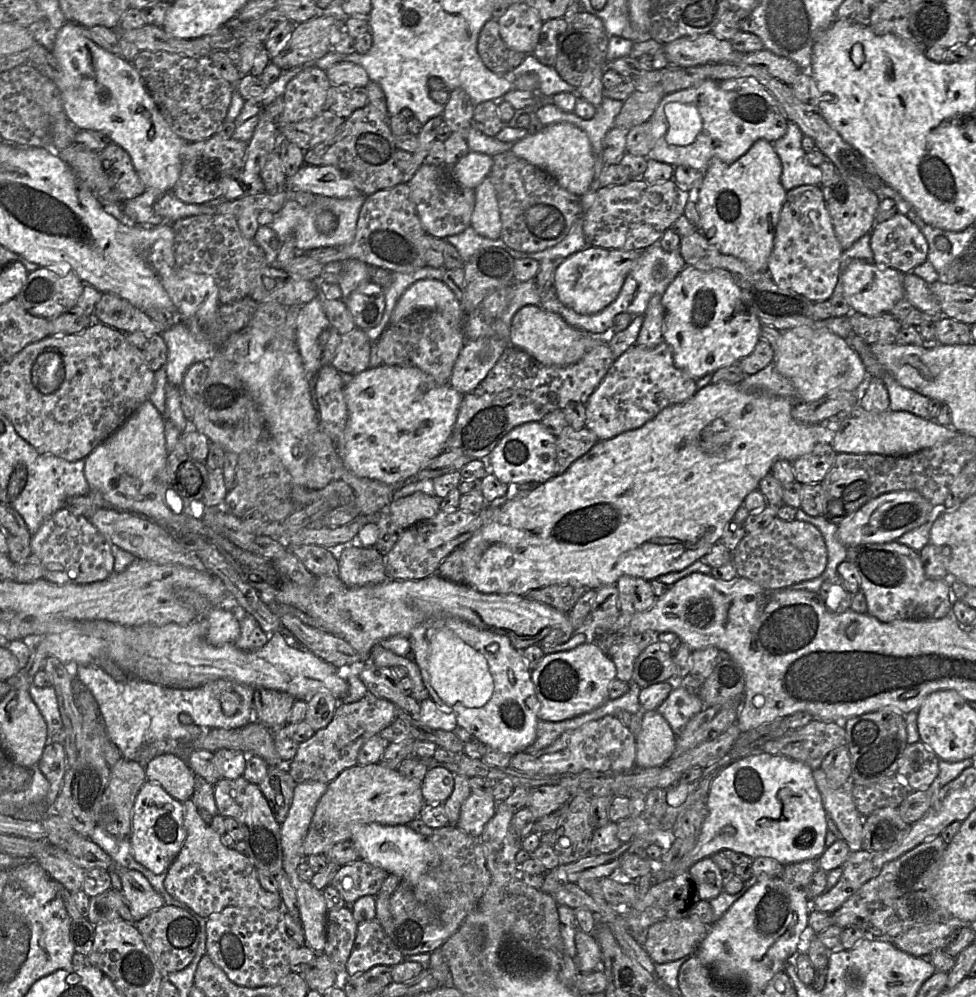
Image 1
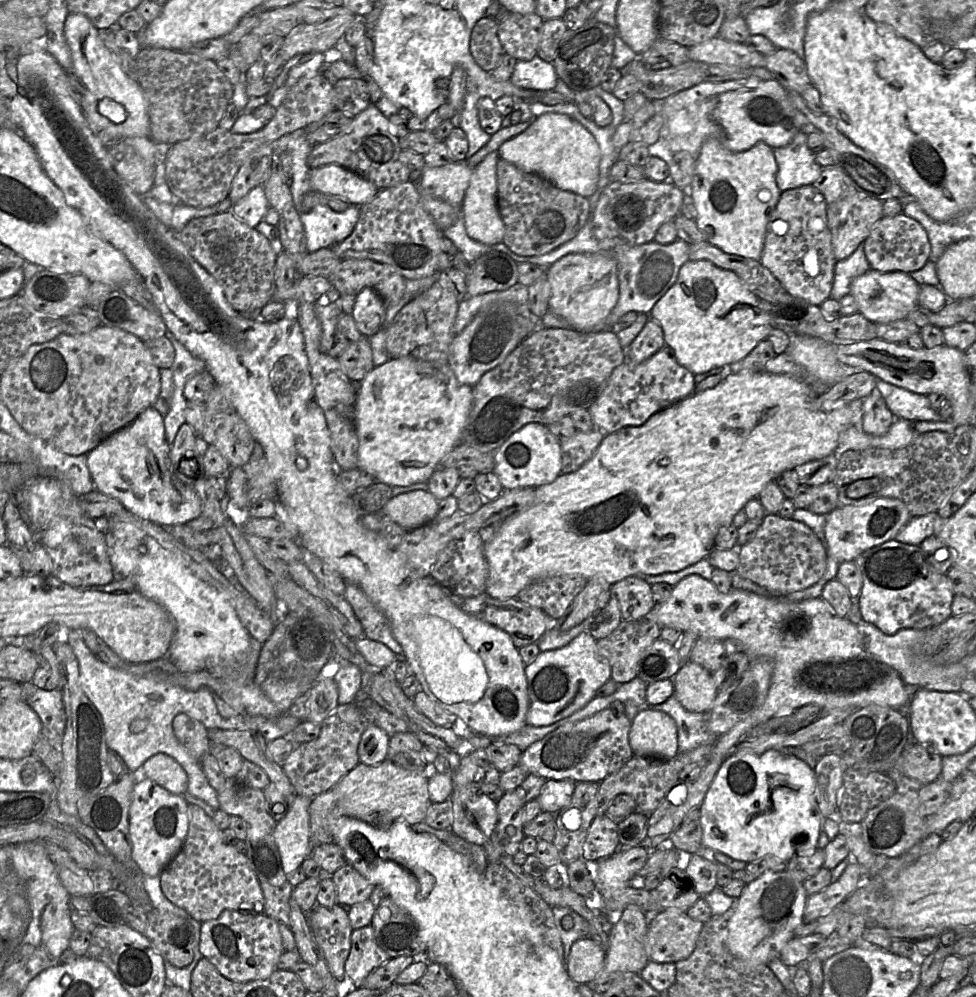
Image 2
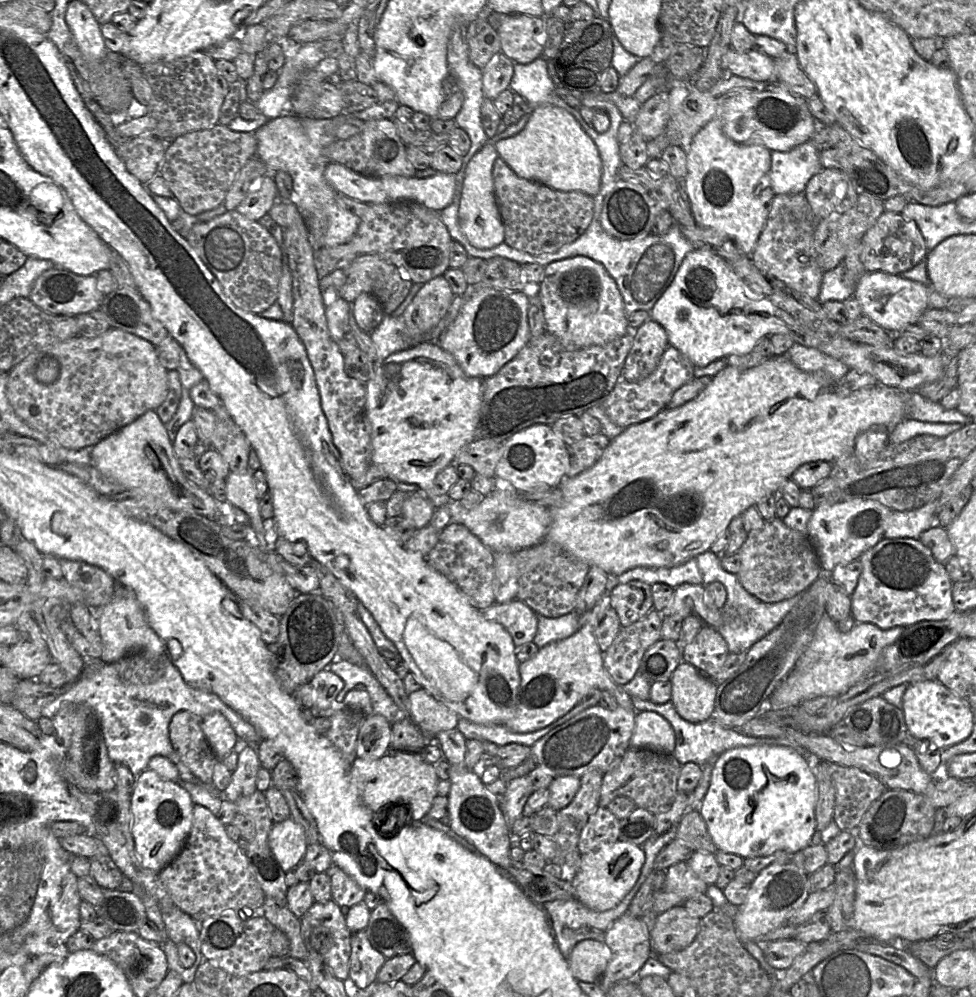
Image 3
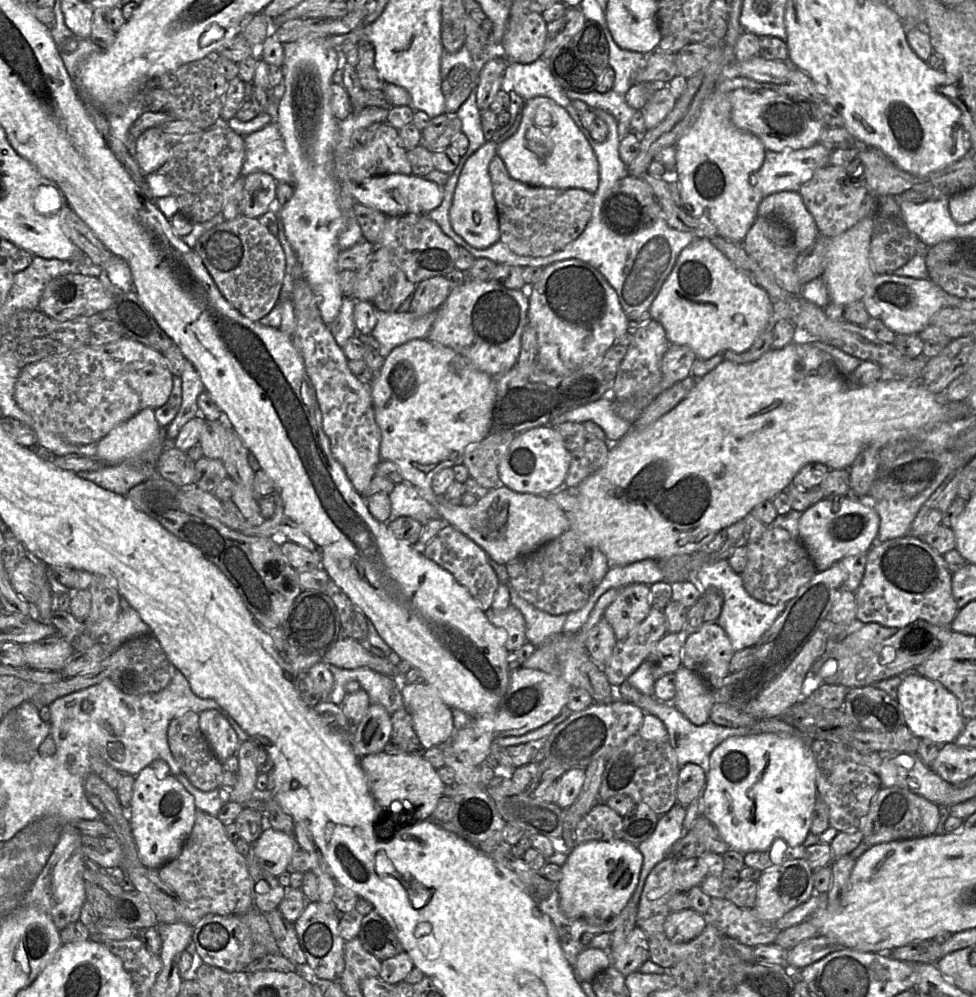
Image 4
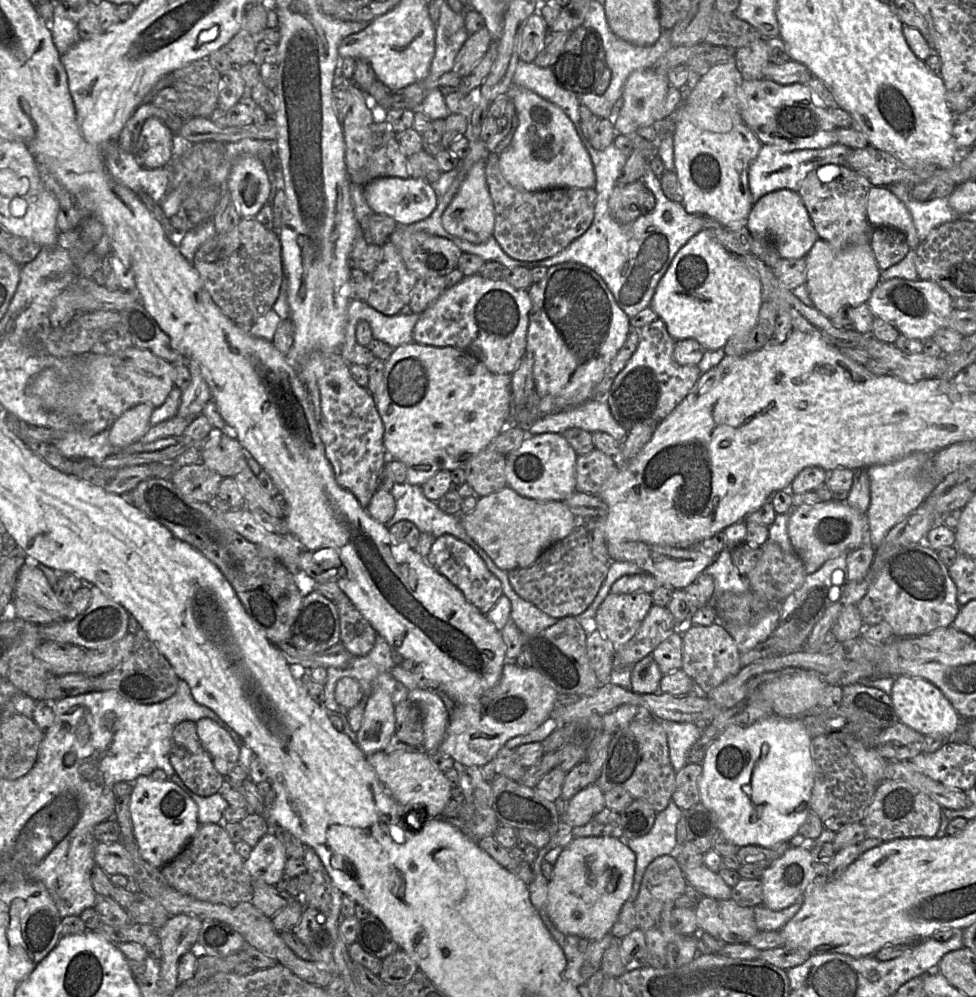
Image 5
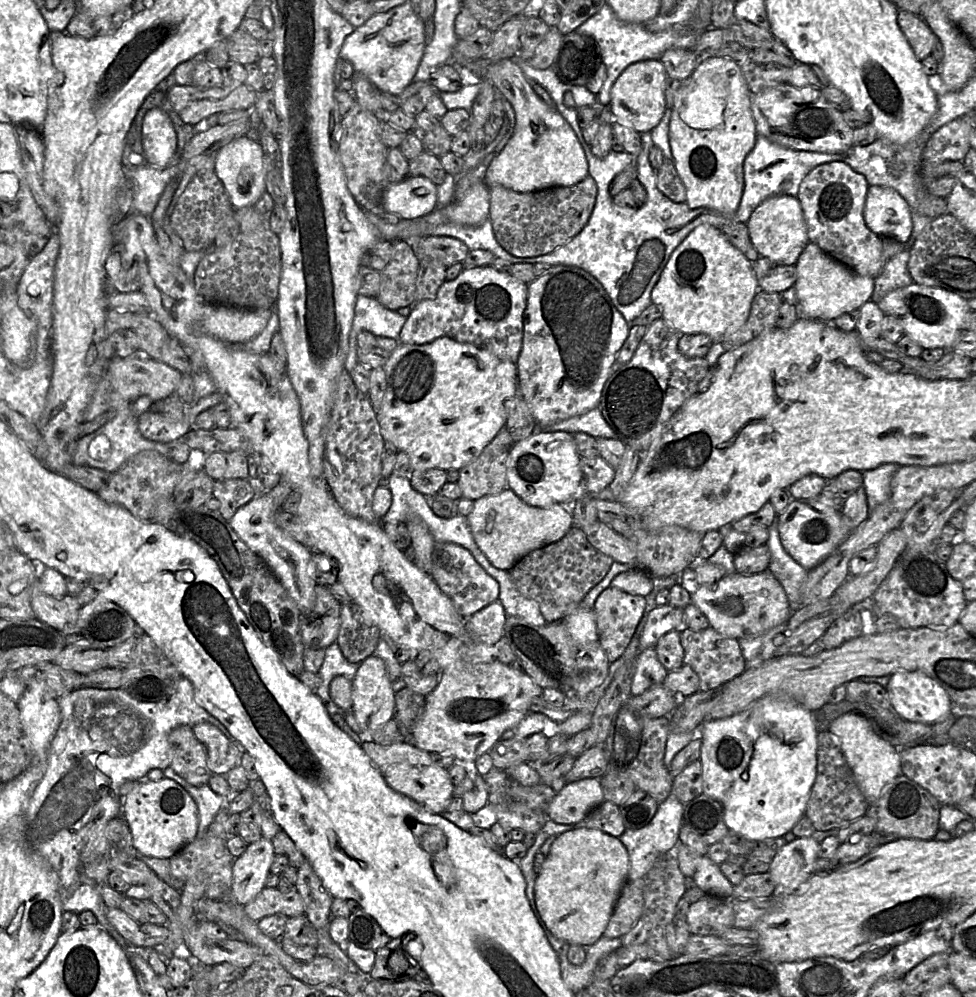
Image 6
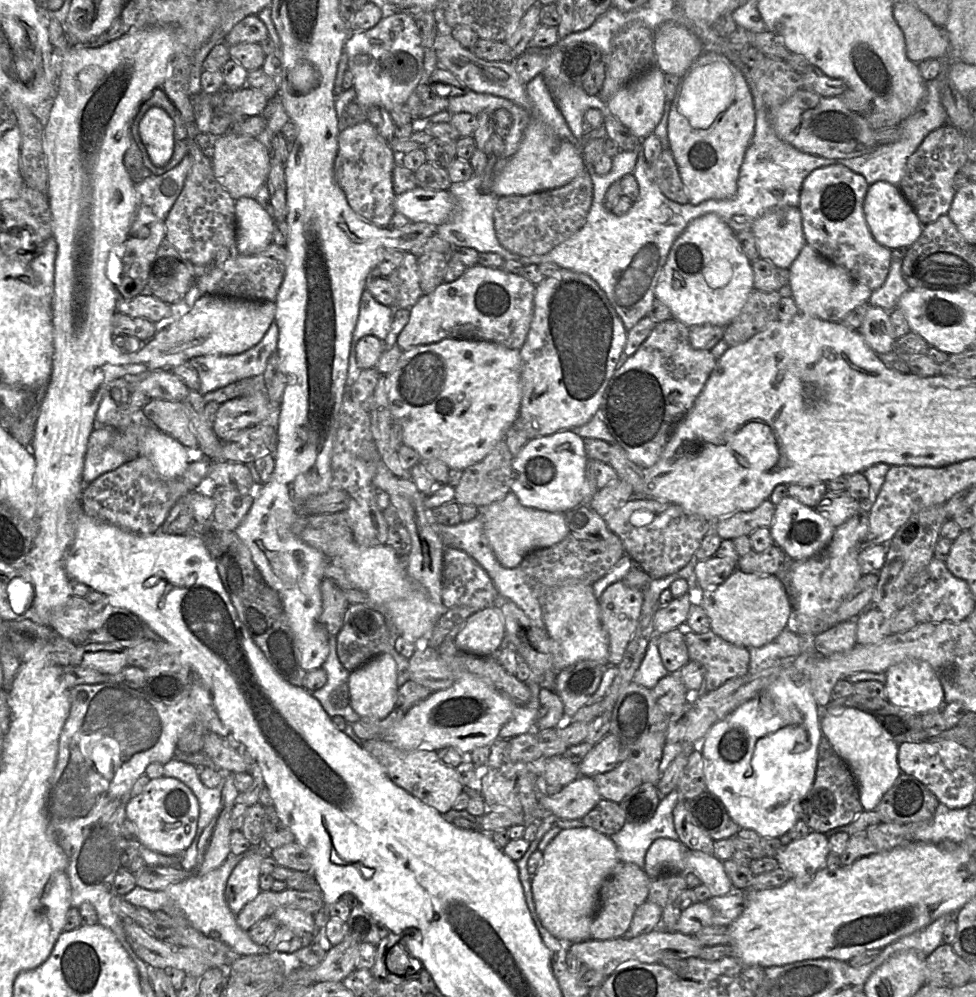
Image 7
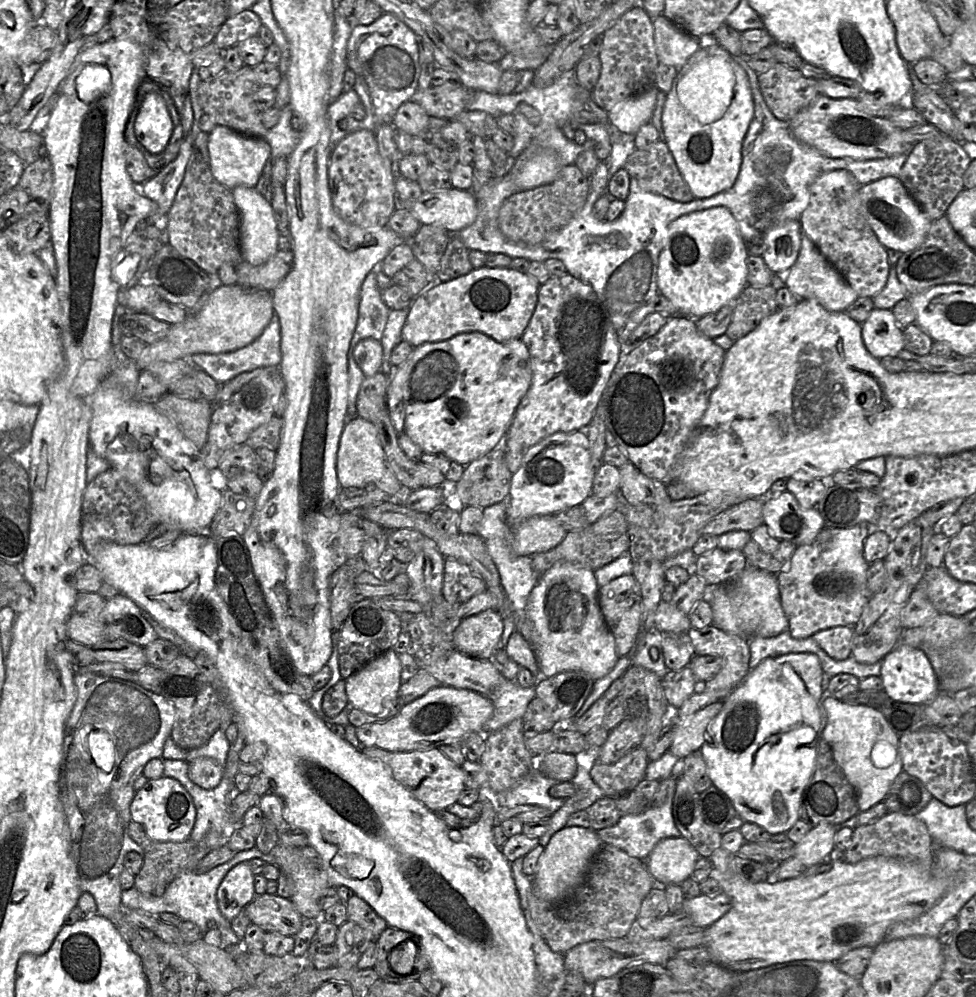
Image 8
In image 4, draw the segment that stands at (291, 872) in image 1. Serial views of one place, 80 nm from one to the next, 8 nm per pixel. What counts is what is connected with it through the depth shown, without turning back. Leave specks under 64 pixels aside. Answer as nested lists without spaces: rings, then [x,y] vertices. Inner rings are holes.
[[[265,828],[254,842],[253,852],[263,867],[275,877],[288,869],[293,854],[300,849],[293,835]]]

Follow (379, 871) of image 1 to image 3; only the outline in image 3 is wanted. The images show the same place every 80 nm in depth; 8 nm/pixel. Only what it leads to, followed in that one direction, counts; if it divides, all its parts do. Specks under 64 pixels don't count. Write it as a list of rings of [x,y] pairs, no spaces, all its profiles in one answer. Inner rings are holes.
[[[337,866],[326,871],[331,876],[331,896],[338,906],[352,907],[363,902],[367,891]]]

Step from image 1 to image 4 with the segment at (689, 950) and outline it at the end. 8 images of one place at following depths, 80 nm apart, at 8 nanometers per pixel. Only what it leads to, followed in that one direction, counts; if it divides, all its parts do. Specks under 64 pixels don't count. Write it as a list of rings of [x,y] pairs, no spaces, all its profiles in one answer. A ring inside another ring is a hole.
[[[683,909],[668,914],[664,922],[664,932],[671,942],[684,943],[697,937],[705,926],[703,915],[693,909]]]

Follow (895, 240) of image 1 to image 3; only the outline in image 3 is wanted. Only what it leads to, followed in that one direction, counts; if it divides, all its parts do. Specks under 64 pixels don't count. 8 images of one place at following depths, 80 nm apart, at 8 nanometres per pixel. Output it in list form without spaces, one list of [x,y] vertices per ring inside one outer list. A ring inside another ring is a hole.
[[[884,211],[861,239],[861,261],[866,272],[884,272],[900,275],[915,267],[922,260],[925,260],[927,254],[926,242],[918,225],[913,219],[904,218],[901,213]]]

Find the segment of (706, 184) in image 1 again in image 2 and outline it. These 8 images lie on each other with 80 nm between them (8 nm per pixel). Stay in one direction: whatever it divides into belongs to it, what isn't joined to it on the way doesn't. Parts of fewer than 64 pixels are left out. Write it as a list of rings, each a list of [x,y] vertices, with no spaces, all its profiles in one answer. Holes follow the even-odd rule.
[[[715,138],[704,142],[696,157],[695,173],[687,193],[697,210],[695,222],[710,244],[724,253],[760,260],[767,225],[782,194],[776,183],[777,171],[774,149],[765,143],[758,143],[743,152],[732,152]]]

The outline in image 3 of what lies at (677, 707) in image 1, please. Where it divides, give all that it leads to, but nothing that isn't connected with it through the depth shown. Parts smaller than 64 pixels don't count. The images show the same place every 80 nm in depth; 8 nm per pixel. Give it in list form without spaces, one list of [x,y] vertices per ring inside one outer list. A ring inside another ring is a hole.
[[[631,696],[634,709],[637,712],[653,711],[664,717],[673,727],[676,737],[676,745],[673,756],[683,766],[687,763],[695,763],[702,767],[713,756],[719,756],[723,752],[743,746],[771,745],[776,740],[771,737],[751,737],[743,735],[740,731],[724,728],[713,717],[708,720],[693,724],[684,720],[676,711],[673,703],[656,704],[649,700],[642,700],[638,697]]]

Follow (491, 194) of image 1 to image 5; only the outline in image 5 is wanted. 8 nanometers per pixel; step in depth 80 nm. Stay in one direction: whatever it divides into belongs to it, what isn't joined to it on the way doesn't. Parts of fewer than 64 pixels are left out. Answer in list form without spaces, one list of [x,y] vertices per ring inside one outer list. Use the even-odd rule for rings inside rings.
[[[480,160],[471,167],[459,190],[443,212],[441,222],[446,231],[473,244],[484,243],[493,236],[495,209],[486,179],[486,160]]]

